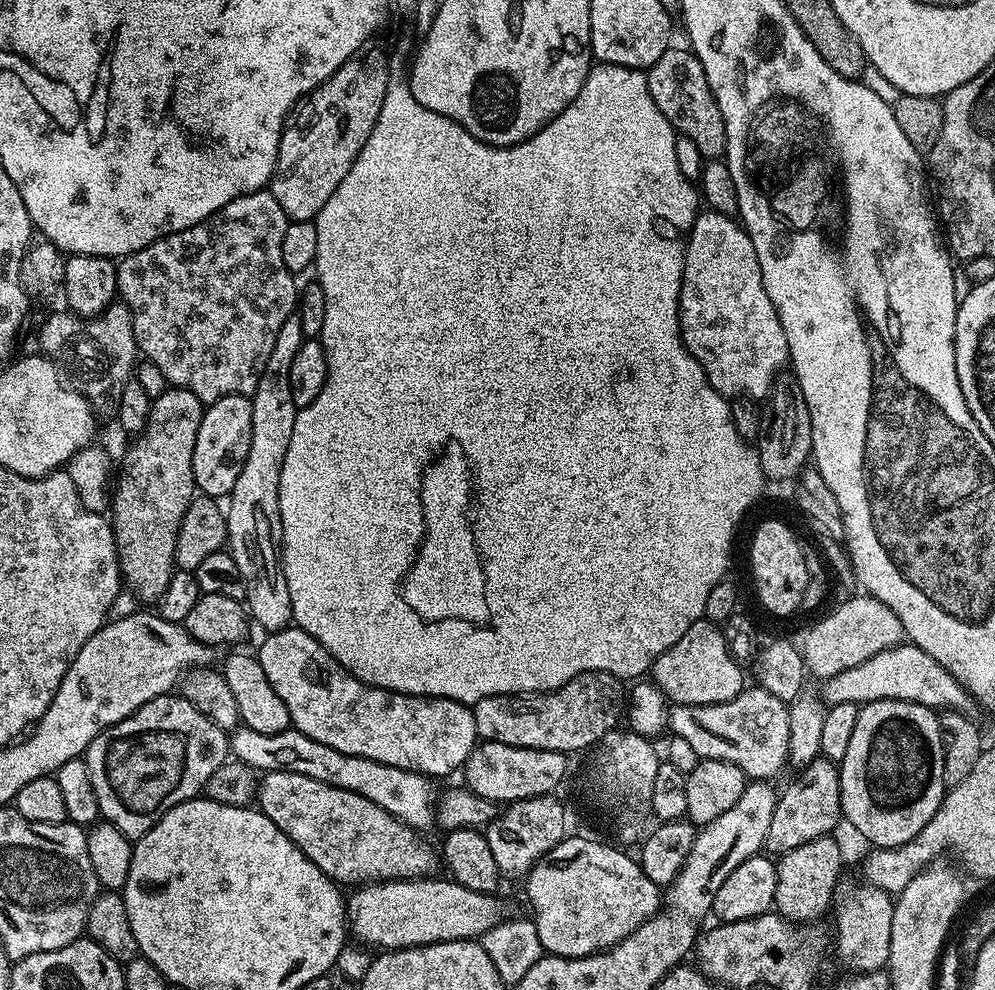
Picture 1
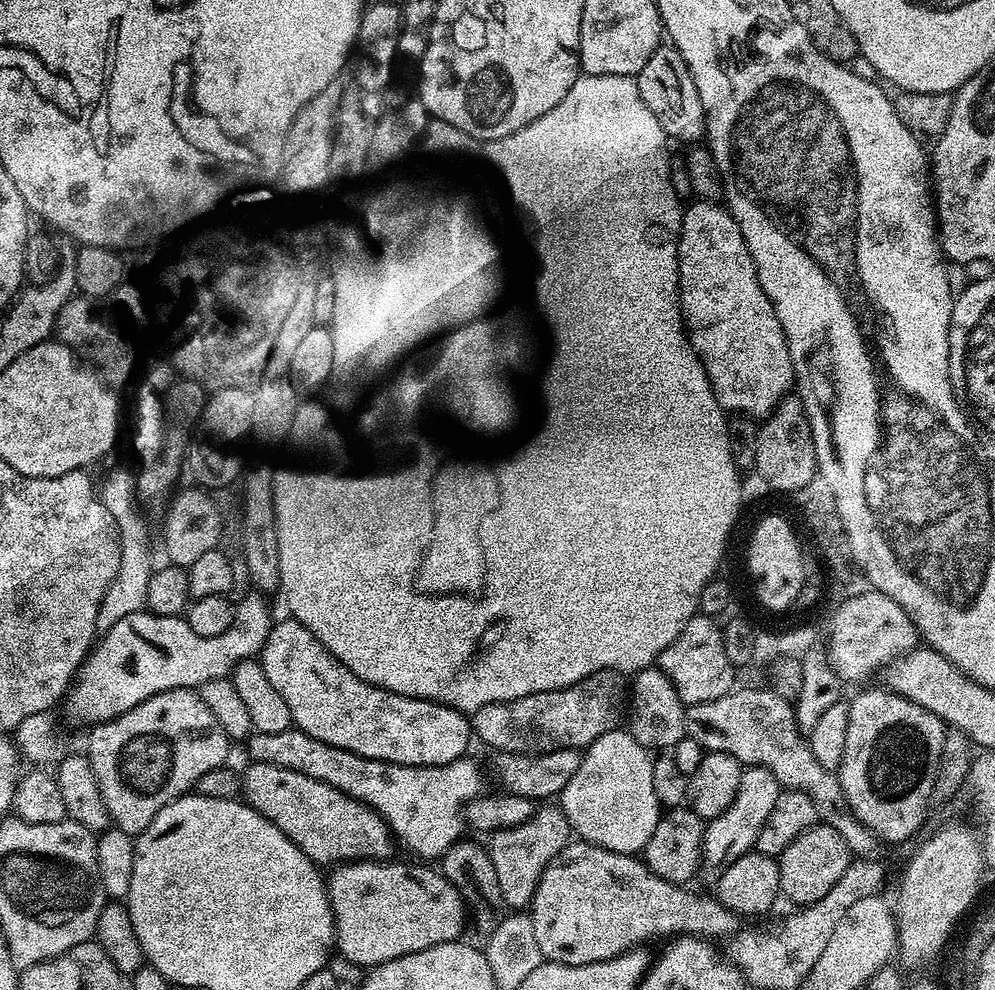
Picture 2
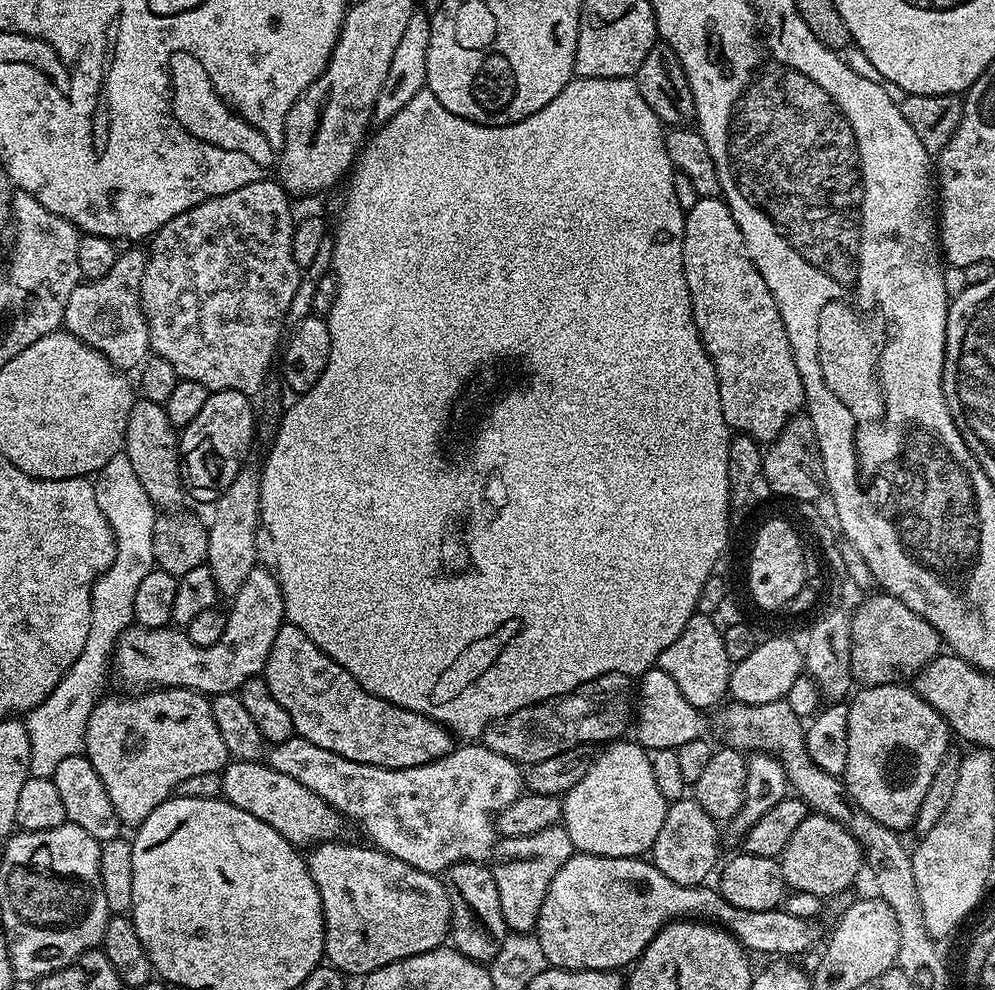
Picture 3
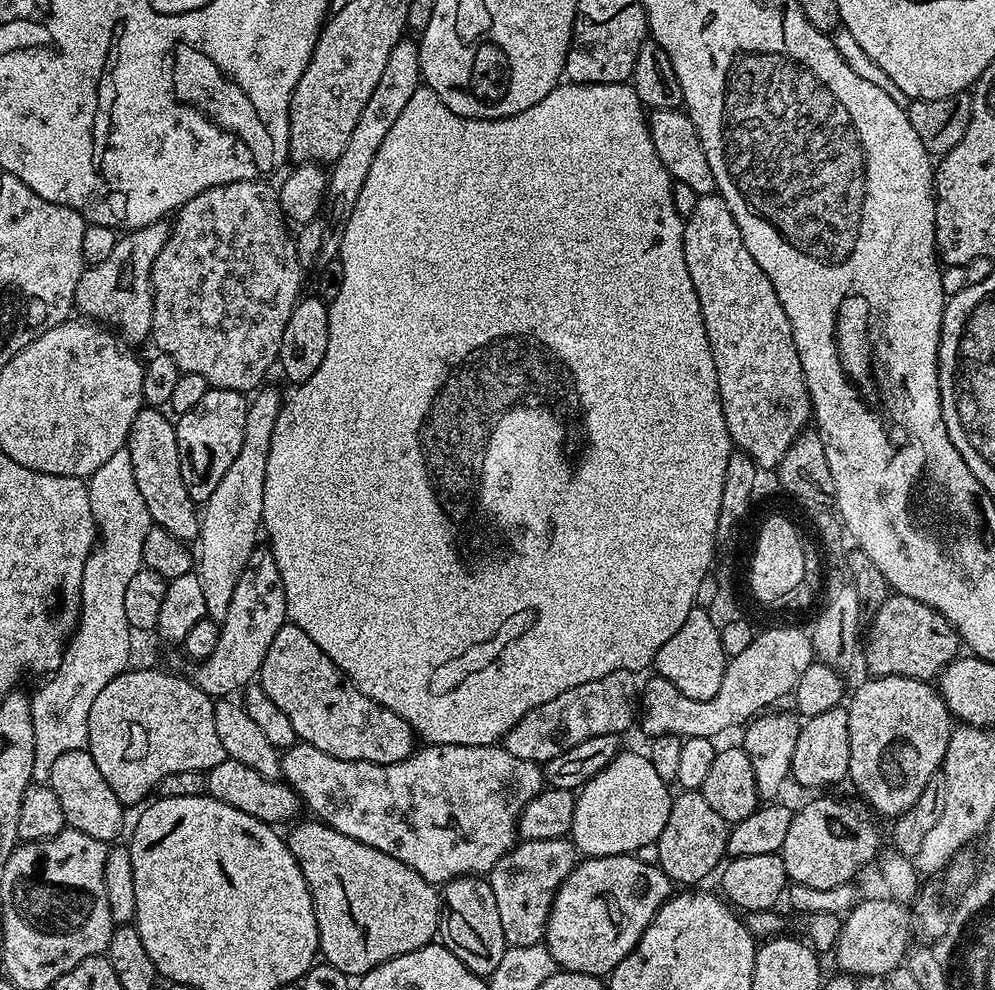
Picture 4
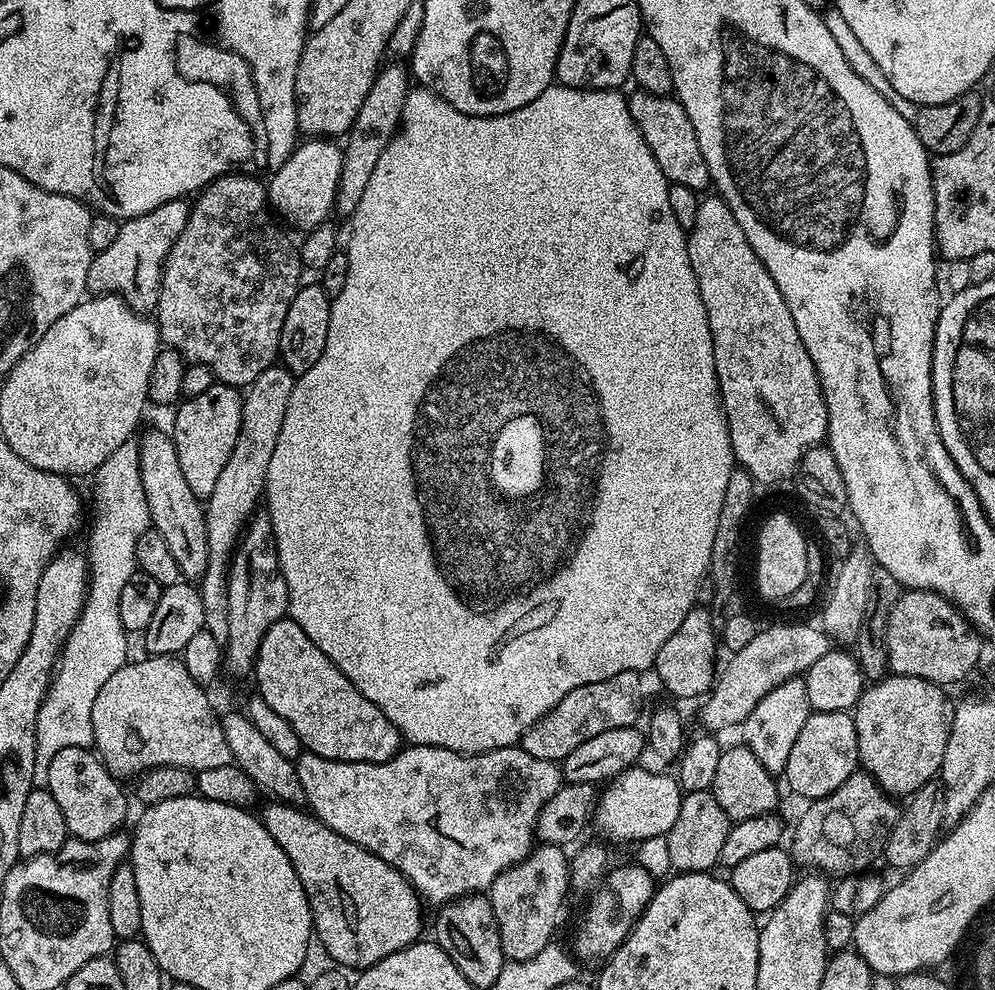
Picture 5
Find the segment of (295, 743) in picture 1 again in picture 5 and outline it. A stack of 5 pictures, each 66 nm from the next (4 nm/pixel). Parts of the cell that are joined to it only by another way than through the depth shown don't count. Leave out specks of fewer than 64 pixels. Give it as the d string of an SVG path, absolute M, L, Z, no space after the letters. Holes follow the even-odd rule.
M413 744L401 747L391 760L381 764L331 760L304 750L296 757L294 763L298 770L298 782L302 782L302 790L306 790L307 807L312 815L317 816L326 826L330 826L330 830L342 834L342 838L370 850L375 856L397 868L416 887L421 901L428 903L429 900L430 903L436 904L435 906L449 904L451 900L457 900L459 896L487 893L488 889L492 887L494 878L498 878L498 874L502 874L508 868L525 860L534 847L538 814L542 810L542 806L546 806L546 802L550 802L550 798L554 798L554 794L560 789L562 783L562 768L557 761L534 758L534 754L526 754L526 750L519 746L465 754L449 748Z

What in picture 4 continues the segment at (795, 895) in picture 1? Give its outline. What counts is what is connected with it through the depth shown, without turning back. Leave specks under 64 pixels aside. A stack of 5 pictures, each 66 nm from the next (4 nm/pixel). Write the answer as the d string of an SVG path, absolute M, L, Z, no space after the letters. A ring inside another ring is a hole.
M820 794L817 800L812 800L809 804L804 804L799 809L798 807L793 811L792 821L790 822L790 830L786 833L786 842L782 842L780 847L779 855L782 858L782 862L786 866L786 874L788 875L789 881L793 885L801 884L804 888L813 888L816 892L828 892L831 888L840 888L852 875L855 874L859 868L864 868L868 863L875 861L877 859L878 853L881 851L882 843L880 844L880 832L876 829L876 824L872 819L874 819L874 813L863 800L859 798L853 798L852 801L848 800L835 800L834 797L828 796L832 794Z

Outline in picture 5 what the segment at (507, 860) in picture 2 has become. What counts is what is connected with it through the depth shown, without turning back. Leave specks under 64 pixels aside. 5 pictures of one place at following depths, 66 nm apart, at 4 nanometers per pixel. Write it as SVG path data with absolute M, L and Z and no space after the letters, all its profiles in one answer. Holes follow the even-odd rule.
M558 844L533 847L525 860L498 874L488 889L486 895L498 922L498 938L502 938L505 961L532 958L553 943L555 936L552 935L572 882L570 856L564 852L567 851Z

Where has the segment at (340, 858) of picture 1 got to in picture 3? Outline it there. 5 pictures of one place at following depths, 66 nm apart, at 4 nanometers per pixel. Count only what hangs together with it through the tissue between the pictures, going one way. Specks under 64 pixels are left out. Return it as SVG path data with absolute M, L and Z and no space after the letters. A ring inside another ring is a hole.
M233 759L224 765L220 781L223 799L246 814L254 814L254 818L278 830L278 834L291 844L315 846L326 840L336 840L339 832L346 827L344 817L335 812L331 804L318 798L314 790L302 786L302 782L290 778L290 774L278 774L278 770L260 760Z

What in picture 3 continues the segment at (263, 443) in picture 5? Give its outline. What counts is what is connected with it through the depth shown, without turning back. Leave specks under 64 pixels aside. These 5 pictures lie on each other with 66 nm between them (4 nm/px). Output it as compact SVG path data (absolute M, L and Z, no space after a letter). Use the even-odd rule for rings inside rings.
M251 464L241 468L234 482L226 491L219 493L212 520L208 522L206 563L214 574L217 591L226 598L235 596L245 584L248 574L256 567L256 546L262 524L260 518L260 473Z

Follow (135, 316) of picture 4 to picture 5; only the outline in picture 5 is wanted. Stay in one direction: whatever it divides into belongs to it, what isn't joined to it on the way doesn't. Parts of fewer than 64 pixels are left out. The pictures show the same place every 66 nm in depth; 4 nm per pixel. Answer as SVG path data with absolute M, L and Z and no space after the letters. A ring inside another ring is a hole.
M187 199L171 200L158 210L150 210L133 220L125 220L118 230L118 239L107 250L92 257L88 287L96 294L121 296L135 312L155 313L160 300L160 283L164 277L164 261L188 221L190 204Z

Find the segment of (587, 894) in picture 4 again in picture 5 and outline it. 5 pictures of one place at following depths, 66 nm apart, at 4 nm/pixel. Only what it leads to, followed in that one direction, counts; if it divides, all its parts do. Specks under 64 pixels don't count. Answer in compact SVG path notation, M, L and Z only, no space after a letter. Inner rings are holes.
M624 864L621 868L613 867L611 871L605 875L603 881L596 885L592 896L588 900L588 905L584 908L584 913L580 916L580 921L576 924L576 933L572 936L572 948L577 961L597 960L603 962L614 954L614 950L618 950L618 946L622 946L622 942L630 934L630 930L638 922L638 918L646 910L646 906L650 902L652 895L656 893L657 881L652 881L652 876L644 868L639 868L636 864Z

